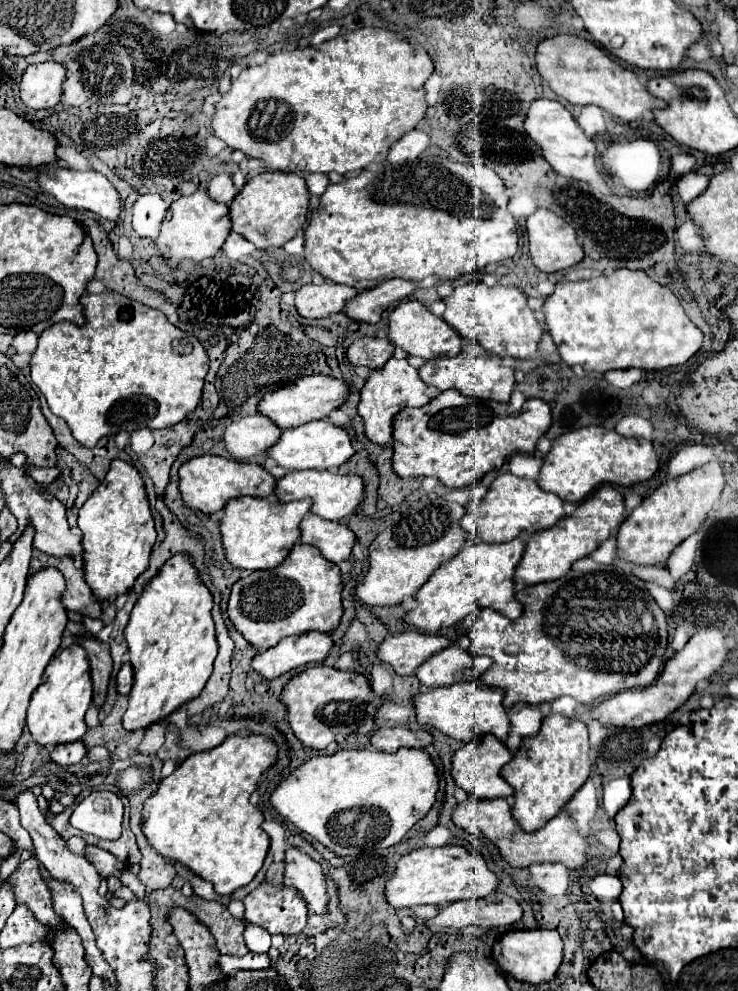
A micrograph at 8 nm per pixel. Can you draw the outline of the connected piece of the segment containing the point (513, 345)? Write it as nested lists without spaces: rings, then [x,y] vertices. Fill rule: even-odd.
[[[469,282],[457,286],[449,298],[445,298],[447,310],[443,320],[455,328],[461,336],[479,342],[479,346],[497,356],[533,358],[539,350],[543,326],[535,318],[535,312],[527,306],[527,296],[519,288],[507,288],[501,284],[487,286],[483,282]]]

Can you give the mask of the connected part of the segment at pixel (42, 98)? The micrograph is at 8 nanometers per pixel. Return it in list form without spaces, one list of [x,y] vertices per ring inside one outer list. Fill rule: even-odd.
[[[59,62],[31,64],[25,68],[21,80],[21,100],[31,110],[53,108],[61,102],[65,66]]]

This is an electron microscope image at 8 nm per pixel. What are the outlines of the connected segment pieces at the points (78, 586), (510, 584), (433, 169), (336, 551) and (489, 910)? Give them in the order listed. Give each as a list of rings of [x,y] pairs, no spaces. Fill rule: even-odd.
[[[33,550],[31,558],[31,572],[37,572],[45,566],[55,566],[61,568],[65,580],[67,580],[67,590],[63,596],[63,604],[69,612],[77,612],[87,618],[101,618],[101,602],[93,596],[93,590],[85,582],[83,570],[79,570],[71,558],[51,558],[45,556],[39,550]]]
[[[515,538],[511,542],[503,542],[503,544],[489,544],[489,542],[471,542],[465,544],[465,548],[459,552],[457,558],[445,562],[443,566],[437,568],[437,572],[433,572],[431,580],[425,582],[425,586],[417,592],[417,602],[419,606],[413,608],[411,612],[407,612],[405,620],[413,626],[417,626],[419,630],[425,632],[439,632],[443,628],[455,626],[457,622],[461,622],[465,616],[469,616],[479,608],[477,600],[475,600],[475,592],[479,592],[479,584],[481,580],[495,580],[497,582],[497,610],[501,610],[507,618],[515,620],[521,616],[523,608],[521,602],[515,600],[515,568],[521,560],[525,552],[525,542],[521,538]],[[483,570],[483,572],[479,572]],[[503,588],[503,600],[501,600],[501,590]]]
[[[429,156],[429,158],[419,158],[415,162],[407,162],[407,164],[385,164],[381,168],[381,172],[369,172],[363,170],[357,176],[349,176],[339,184],[329,184],[329,188],[325,190],[325,194],[319,198],[319,208],[311,214],[309,226],[305,230],[305,260],[311,268],[319,270],[327,280],[337,282],[337,284],[345,284],[351,288],[375,288],[377,284],[391,280],[391,278],[403,278],[403,280],[423,280],[425,276],[431,274],[439,274],[447,280],[453,280],[461,274],[471,274],[475,270],[485,268],[491,262],[503,262],[511,256],[515,256],[517,252],[517,228],[515,228],[515,218],[511,216],[511,212],[507,210],[507,196],[505,196],[505,186],[499,180],[499,176],[485,168],[485,166],[473,166],[473,178],[469,174],[469,166],[465,162],[453,162],[449,158],[441,158],[441,156]]]
[[[309,514],[301,522],[301,542],[317,546],[327,560],[341,564],[351,556],[351,550],[355,546],[355,534],[339,522],[323,520]]]
[[[495,892],[487,898],[471,898],[447,904],[441,912],[427,920],[429,928],[509,928],[517,924],[523,916],[523,910],[517,900],[507,894]]]

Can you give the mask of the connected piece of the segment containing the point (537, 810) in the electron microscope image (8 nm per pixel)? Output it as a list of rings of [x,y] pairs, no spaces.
[[[549,714],[543,718],[541,730],[535,736],[523,740],[519,752],[503,768],[501,776],[513,786],[513,816],[523,830],[533,832],[555,818],[563,806],[573,798],[573,794],[585,784],[591,774],[589,758],[589,734],[581,720]]]

